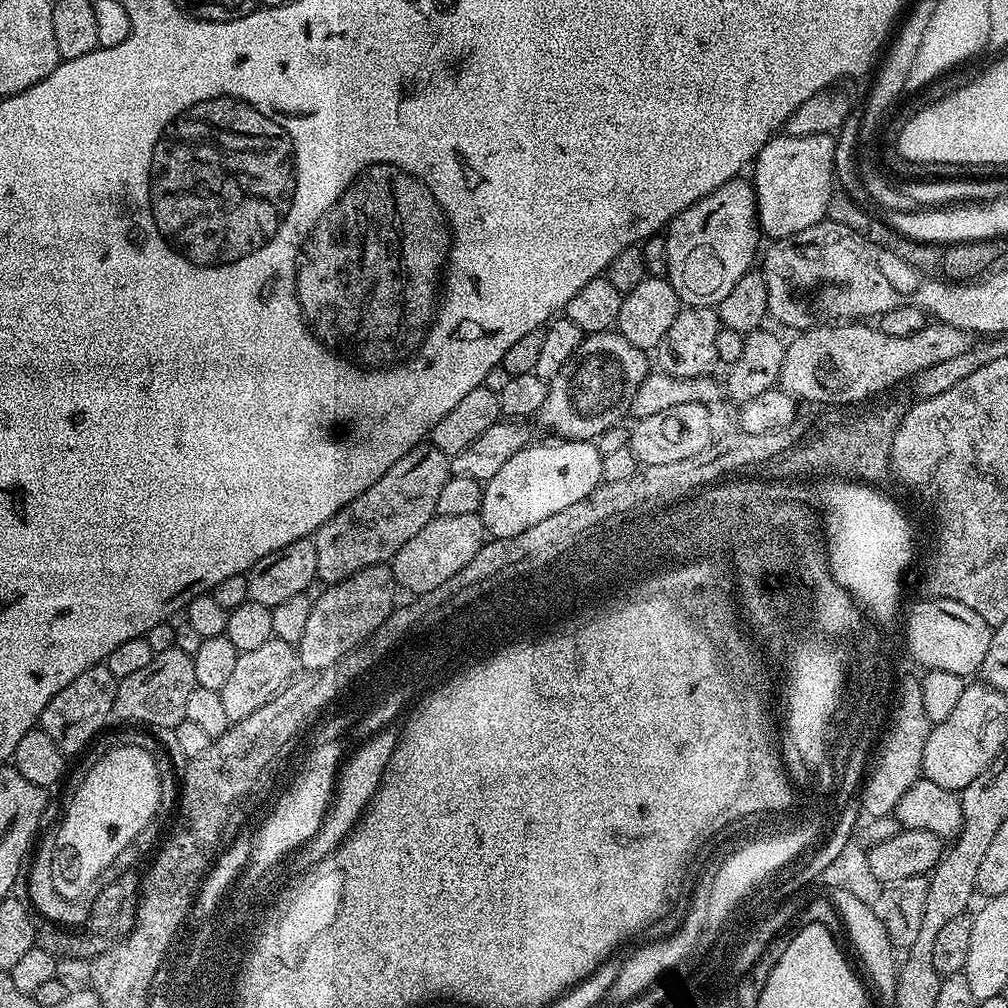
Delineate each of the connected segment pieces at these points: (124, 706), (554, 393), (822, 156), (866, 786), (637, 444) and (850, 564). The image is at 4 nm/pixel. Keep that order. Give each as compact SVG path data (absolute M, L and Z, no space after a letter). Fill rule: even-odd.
M175 646L164 652L153 655L150 666L137 670L116 686L115 719L133 720L136 724L153 724L156 728L175 729L177 724L185 720L186 701L197 688L194 662Z
M615 330L585 335L575 358L549 383L546 402L542 402L538 419L544 424L549 424L557 432L557 437L565 440L595 441L595 436L610 431L624 415L627 417L631 413L638 386L642 386L650 371L648 360L650 364L650 356L645 349L634 346L634 342L626 342L624 335Z
M777 134L762 146L756 155L754 167L751 169L750 183L756 190L756 218L758 228L770 236L773 241L786 239L787 236L798 234L816 223L823 221L828 215L828 203L834 191L832 172L837 171L836 160L837 141L829 134L810 134L809 136L789 136Z
M914 675L908 676L900 684L900 693L895 693L896 713L890 716L890 723L887 725L886 734L883 737L884 749L880 752L880 757L871 765L862 787L859 789L859 807L863 815L868 816L888 816L895 813L898 802L910 786L914 786L916 781L922 776L922 750L926 750L926 738L932 729L930 718L926 718L926 710L922 706L922 690L919 679Z
M686 402L684 406L670 406L670 410L662 410L662 414L650 414L639 417L632 428L632 437L626 440L627 447L632 449L641 465L662 466L666 462L682 462L682 458L690 458L698 454L698 450L706 450L711 442L713 409L707 404Z
M838 480L814 488L814 495L830 514L829 573L874 621L890 625L900 602L902 576L914 556L914 528L893 495L880 495L845 486Z

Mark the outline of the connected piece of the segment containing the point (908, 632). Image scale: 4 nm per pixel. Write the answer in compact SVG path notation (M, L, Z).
M927 599L918 601L904 620L904 644L909 654L924 670L950 670L950 674L965 678L971 677L971 672L979 673L986 650L990 650L993 625L982 622L981 616L962 602Z

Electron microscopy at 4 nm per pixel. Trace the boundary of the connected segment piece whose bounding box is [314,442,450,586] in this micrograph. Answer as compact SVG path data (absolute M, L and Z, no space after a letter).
M421 442L398 458L374 486L370 486L345 508L339 508L314 533L316 574L330 586L347 580L363 568L383 565L418 530L436 516L438 494L450 475L450 457L431 442Z

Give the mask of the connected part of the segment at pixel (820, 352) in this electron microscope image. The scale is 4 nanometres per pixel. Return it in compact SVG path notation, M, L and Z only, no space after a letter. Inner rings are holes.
M827 322L813 328L805 328L791 341L787 341L782 358L779 387L795 396L797 401L809 400L812 404L836 404L832 406L857 406L871 401L879 392L900 384L903 380L911 381L922 370L938 362L946 362L957 354L966 354L970 346L970 333L958 330L958 326L939 322L925 323L922 330L909 336L895 336L880 331L879 327L868 322Z

